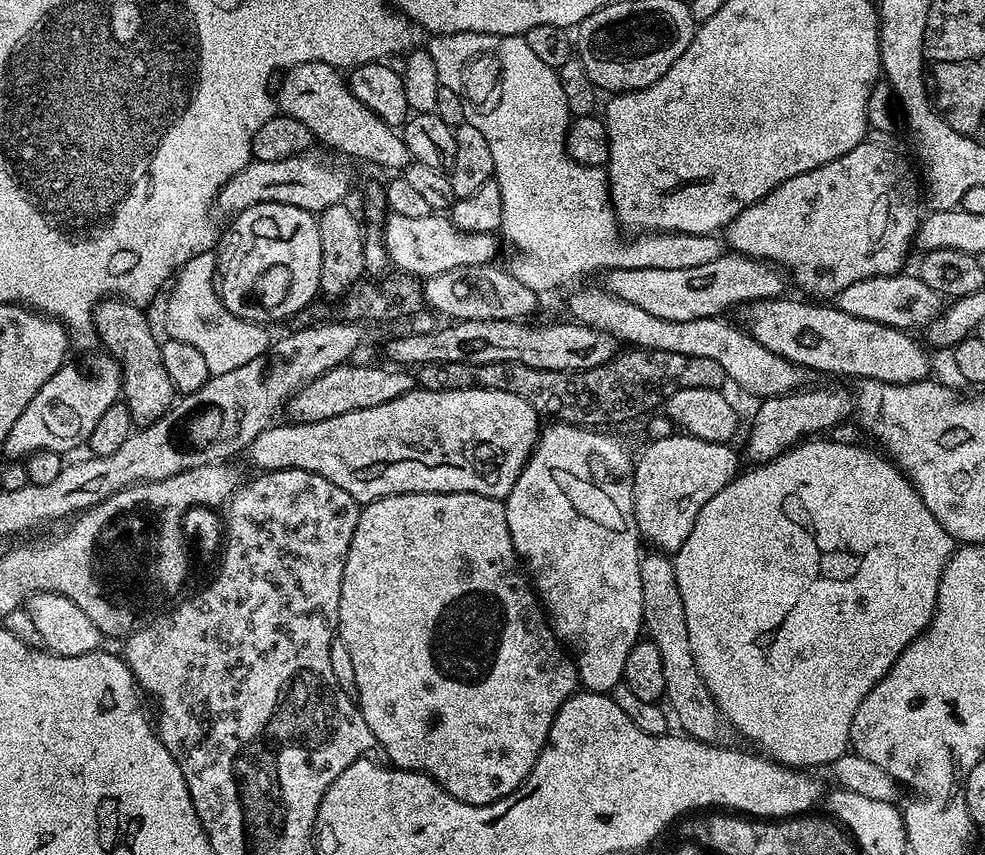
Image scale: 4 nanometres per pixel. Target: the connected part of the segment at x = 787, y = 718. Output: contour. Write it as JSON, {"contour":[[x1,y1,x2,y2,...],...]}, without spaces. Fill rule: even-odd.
{"contour":[[812,438,807,442,801,442,789,448,784,455,768,461,767,464,753,467,753,472,748,472,745,476,743,474,737,475,721,492,714,494,714,498,710,498,710,502,706,502,706,506,702,506,702,510,694,522,694,530,690,530,690,538,686,538,686,542,682,542,682,546,674,554,678,590,682,594,682,606,686,610,686,630,690,630,690,646,694,654,694,662,698,666,700,676,704,679,705,686,715,698,717,707,720,708,721,717,729,725,732,723,746,739,753,740,761,748,759,749,761,753,767,754,772,760,789,768,816,770,819,764,825,763,824,765,827,765,849,751,850,726,854,722,854,714,858,710,862,698,866,698,866,694,870,694,872,687,886,675,892,663,904,653,906,646,927,630,936,609,940,575,954,551,952,536,946,534,946,530,938,522,938,518,934,518,934,514,930,514,930,510,926,510,926,502,922,502,922,498,916,493,908,477,895,464,885,459,883,455,880,455,881,457,875,456,874,453,867,452,866,449,860,447,856,444,842,444,831,438]]}

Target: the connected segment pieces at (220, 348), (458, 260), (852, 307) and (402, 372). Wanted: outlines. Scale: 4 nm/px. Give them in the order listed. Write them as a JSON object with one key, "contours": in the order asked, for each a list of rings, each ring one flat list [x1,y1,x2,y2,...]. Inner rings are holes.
{"contours":[[[215,251,203,252,190,258,190,262,186,262,180,267,179,272,175,273,170,284,171,288,172,293,169,294,168,301,164,304,165,333,163,335,169,340,186,342,188,345,196,347,202,354,202,358,206,358,206,366,211,375,226,374,229,370,235,370,237,366,246,366,246,362,258,358,268,349,270,335,268,336,267,327,238,318,234,314,230,314,230,310,226,310,218,291,218,256]],[[433,214,426,218,389,215,382,224,382,235,391,267,417,278,437,276,446,270,492,264,495,261,497,237,493,233,464,232,444,214]],[[893,274,890,276,875,276,866,280,859,280,854,286,848,286,834,298,834,307,850,314,854,318,866,318,870,322,885,324,891,328,916,330,928,325,935,316,942,311,942,297,926,282,920,280,919,275,904,276]],[[345,362,333,368,327,368,324,373,299,389,287,401,286,408,296,415,293,417,297,421,309,424,370,406,382,406,382,402,390,402,417,387,417,377,413,373,411,376,408,373,411,371,405,370,403,367,371,368,368,364,356,363]]]}

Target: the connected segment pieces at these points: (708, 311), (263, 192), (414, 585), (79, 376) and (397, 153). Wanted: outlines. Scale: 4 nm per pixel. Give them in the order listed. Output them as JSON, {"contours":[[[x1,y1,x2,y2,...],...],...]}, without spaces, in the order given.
{"contours":[[[731,250,714,258,714,262,689,266,686,270,609,268,603,276,602,287,605,292,669,322,719,317,731,304,744,306,753,300,774,300,785,295,784,280,786,284,785,273,777,265,756,260,753,256,741,256,739,252]],[[312,155,291,156,282,162,252,160,220,187,215,207,221,208,228,218,262,202,282,202,286,206,298,206,313,214,325,212,330,206,345,199,344,195,348,192,348,172,320,156]],[[411,492,401,496,387,496,363,505,354,538,350,538,346,570,342,574,338,636,343,640,346,650,350,650,350,659,354,661,358,707,366,718,366,726,370,726,373,741,378,748,392,759,389,761,395,767,432,777,440,787,463,804,492,804,496,800,505,800,515,788,520,787,538,762,558,710,578,691,575,659,565,651,552,631,533,585,522,571,521,561,510,538,504,504,482,494]],[[111,355,88,356,85,360,78,361,77,364,65,362,48,379,46,386,42,386,42,390,38,390,38,394,34,394,34,398,30,398,26,410,22,410,22,414,18,414,18,422,14,422,14,426,10,426,10,434,2,446,2,452,5,452,8,458,27,458,34,452,67,454,71,448,76,448,79,444,81,447,87,441,88,436,94,430,94,426,98,423,98,418,102,418,102,413,105,410,110,410,110,406,117,403,121,396,120,365]],[[302,62,287,69,283,76,280,93,274,96,279,111,302,122,302,126,306,126,306,130,310,130,310,134,319,143,321,140,326,147,344,156,353,156,356,160,365,160,380,168,403,170,413,163,403,135,382,122,374,110,362,106,362,102,354,98,341,69,326,62]]]}

